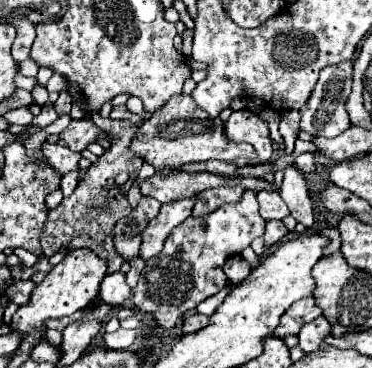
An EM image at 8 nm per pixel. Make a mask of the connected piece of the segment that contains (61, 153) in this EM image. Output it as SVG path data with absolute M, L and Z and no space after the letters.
M44 142L42 152L44 152L44 156L48 158L48 164L50 164L52 168L56 168L60 174L68 174L68 172L72 172L72 170L78 168L80 154L68 150L68 148L60 146L60 144Z

